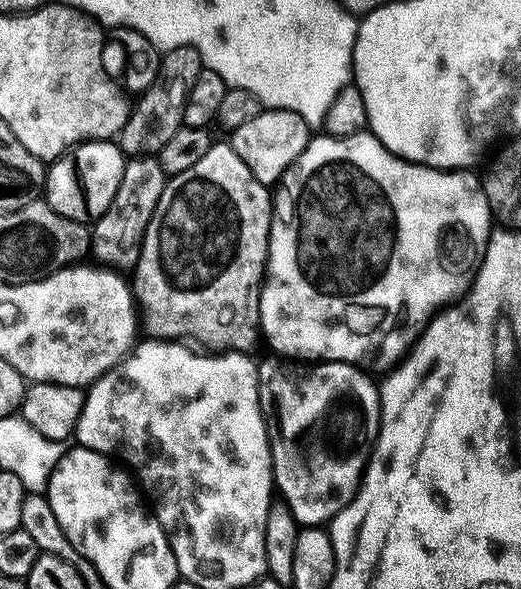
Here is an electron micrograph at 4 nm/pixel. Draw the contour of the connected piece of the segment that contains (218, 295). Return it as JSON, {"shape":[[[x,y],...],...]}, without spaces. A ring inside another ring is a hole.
{"shape":[[[215,142],[208,149],[208,153],[204,153],[204,157],[200,157],[200,161],[188,165],[188,169],[184,169],[184,173],[169,176],[166,180],[164,193],[160,193],[160,201],[152,213],[152,221],[148,221],[148,229],[144,233],[142,252],[138,258],[138,264],[132,269],[132,275],[134,275],[134,279],[132,278],[132,294],[137,306],[140,308],[140,323],[141,326],[142,323],[146,326],[147,336],[163,341],[199,339],[200,342],[207,343],[210,346],[207,348],[218,353],[253,352],[253,347],[260,343],[258,306],[262,296],[262,285],[266,278],[266,260],[270,258],[271,218],[271,188],[267,184],[256,181],[256,177],[252,177],[248,165],[244,165],[244,161],[240,161],[240,157],[236,157],[234,148],[230,146],[229,142]]]}

